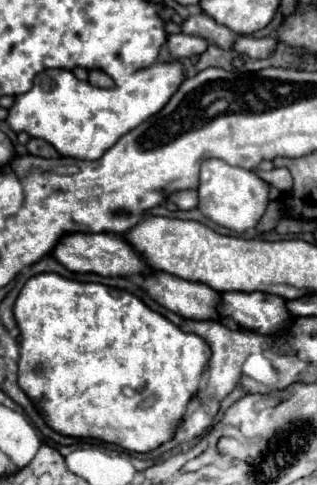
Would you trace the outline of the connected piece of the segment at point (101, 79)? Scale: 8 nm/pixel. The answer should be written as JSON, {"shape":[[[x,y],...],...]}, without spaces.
{"shape":[[[91,70],[89,72],[89,84],[99,86],[99,88],[113,88],[115,86],[115,82],[101,70]]]}

